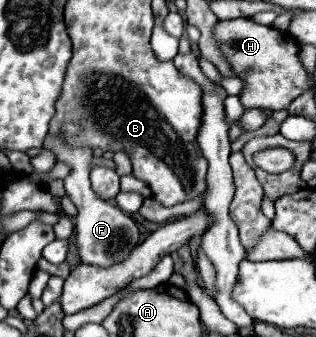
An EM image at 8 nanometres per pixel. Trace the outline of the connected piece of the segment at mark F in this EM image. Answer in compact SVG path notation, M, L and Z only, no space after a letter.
M47 136L45 148L57 154L57 160L71 164L71 174L65 178L65 192L71 198L71 202L77 206L75 216L75 232L77 232L77 252L83 264L91 266L111 266L119 264L119 260L125 260L131 254L131 248L139 244L139 228L135 220L127 214L123 214L117 206L101 200L95 196L89 184L89 162L93 158L91 148L67 148L59 144L57 138Z

